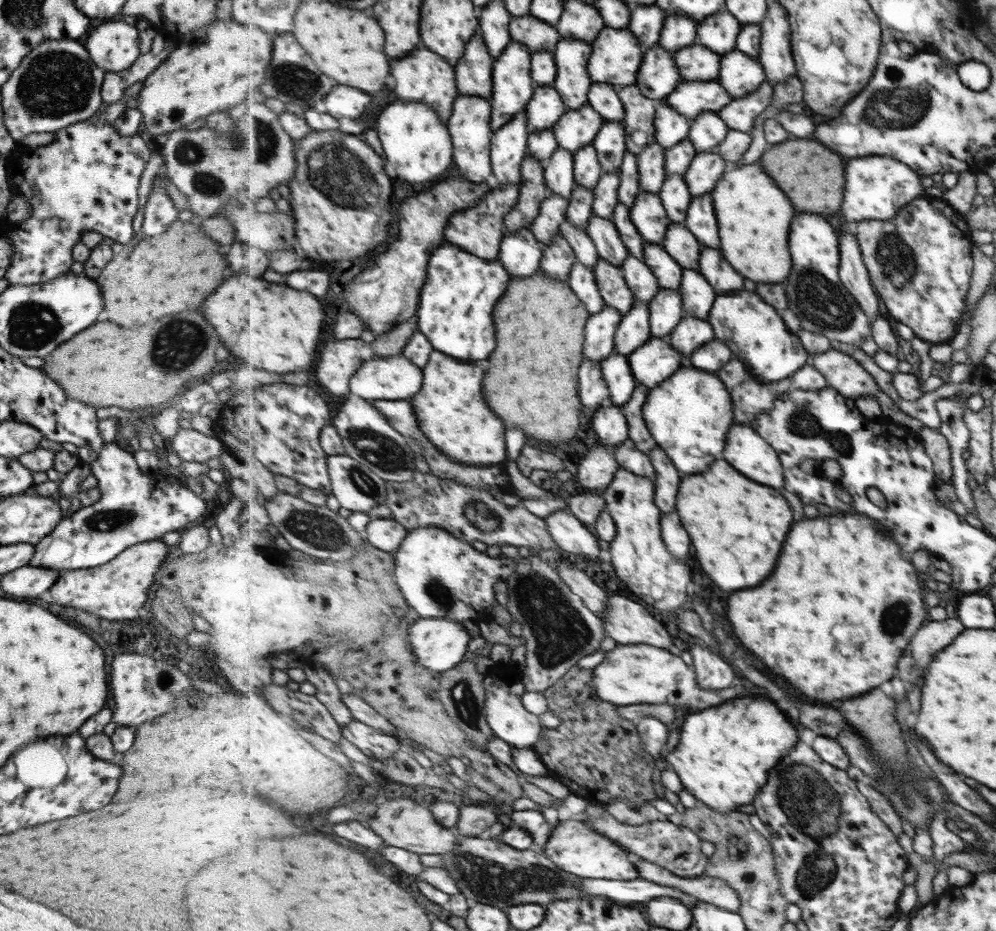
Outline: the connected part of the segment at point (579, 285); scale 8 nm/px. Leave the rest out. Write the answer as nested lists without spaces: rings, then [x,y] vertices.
[[[577,262],[573,265],[568,283],[582,302],[586,304],[591,315],[604,310],[606,302],[601,294],[600,285],[597,284],[594,267]]]

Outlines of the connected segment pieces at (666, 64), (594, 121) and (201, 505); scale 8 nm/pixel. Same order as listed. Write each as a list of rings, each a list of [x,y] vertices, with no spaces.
[[[657,43],[644,53],[637,86],[653,100],[667,100],[683,80],[674,53]]]
[[[587,103],[579,110],[567,110],[553,130],[559,146],[575,154],[581,147],[592,144],[604,123],[603,115]]]
[[[118,441],[100,448],[90,464],[100,497],[89,506],[63,516],[49,536],[34,545],[29,566],[77,570],[105,564],[129,546],[160,539],[165,532],[181,532],[186,527],[205,521],[206,502],[186,486],[170,481],[163,473],[139,471],[132,452]]]

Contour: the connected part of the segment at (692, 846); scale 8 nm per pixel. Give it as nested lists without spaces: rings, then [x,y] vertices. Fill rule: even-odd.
[[[590,804],[586,808],[586,822],[601,834],[608,836],[629,850],[634,858],[645,859],[670,870],[673,874],[683,877],[701,877],[705,875],[710,858],[703,854],[703,839],[688,826],[678,823],[677,818],[656,820],[644,825],[631,826],[619,822],[613,814],[600,804]]]

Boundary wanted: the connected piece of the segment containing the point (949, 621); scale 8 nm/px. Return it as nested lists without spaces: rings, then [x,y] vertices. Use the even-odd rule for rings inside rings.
[[[946,618],[943,622],[925,624],[925,628],[917,631],[911,644],[911,658],[917,668],[927,668],[933,660],[933,654],[943,650],[953,642],[953,638],[963,630],[963,625],[956,618]]]

